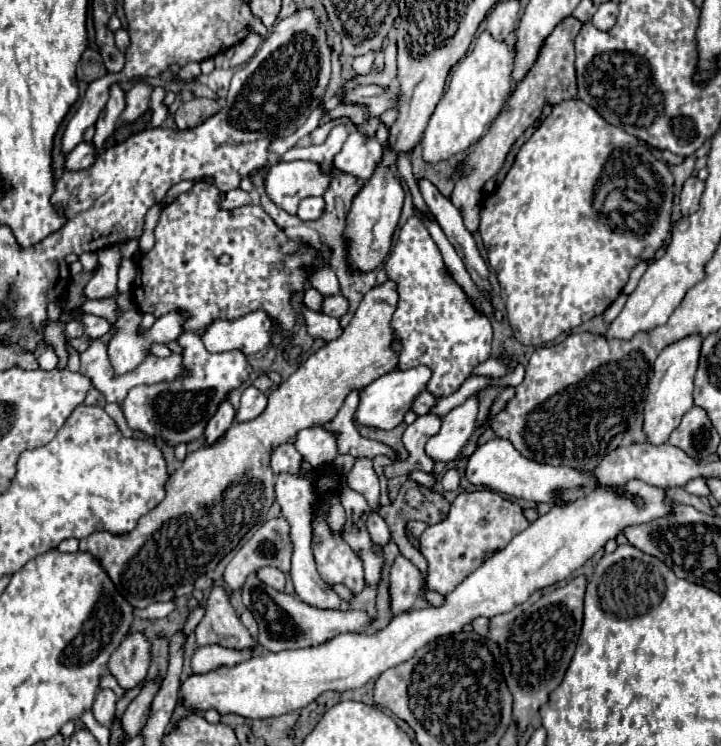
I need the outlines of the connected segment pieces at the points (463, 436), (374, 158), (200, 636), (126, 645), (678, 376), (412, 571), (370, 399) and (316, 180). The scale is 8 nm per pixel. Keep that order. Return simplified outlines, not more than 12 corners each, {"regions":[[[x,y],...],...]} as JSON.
{"regions":[[[479,397],[451,409],[425,445],[435,461],[455,461],[477,427]],[[351,131],[333,163],[367,181],[383,147]],[[221,587],[195,629],[199,645],[255,649]],[[129,633],[109,657],[109,673],[125,691],[114,719],[121,718],[141,691],[151,641]],[[701,335],[655,361],[643,431],[665,443],[693,407]],[[405,557],[391,567],[391,609],[409,611],[421,571]],[[419,365],[375,379],[361,393],[359,423],[397,427],[433,371]],[[311,161],[269,169],[267,195],[287,213],[323,195],[329,177]]]}

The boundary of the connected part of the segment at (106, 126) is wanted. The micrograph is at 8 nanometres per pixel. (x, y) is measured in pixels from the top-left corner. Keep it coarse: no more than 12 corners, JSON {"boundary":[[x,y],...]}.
{"boundary":[[117,83],[109,89],[103,113],[95,123],[93,147],[101,151],[113,133],[125,93]]}

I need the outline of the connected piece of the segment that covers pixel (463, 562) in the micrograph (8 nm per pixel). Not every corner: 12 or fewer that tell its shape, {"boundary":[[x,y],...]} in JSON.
{"boundary":[[459,493],[423,531],[427,589],[451,593],[529,527],[519,503]]}

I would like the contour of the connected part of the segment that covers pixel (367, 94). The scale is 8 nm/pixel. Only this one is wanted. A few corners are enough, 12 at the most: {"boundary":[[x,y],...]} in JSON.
{"boundary":[[367,85],[347,91],[343,101],[365,103],[371,115],[397,107],[389,87]]}

